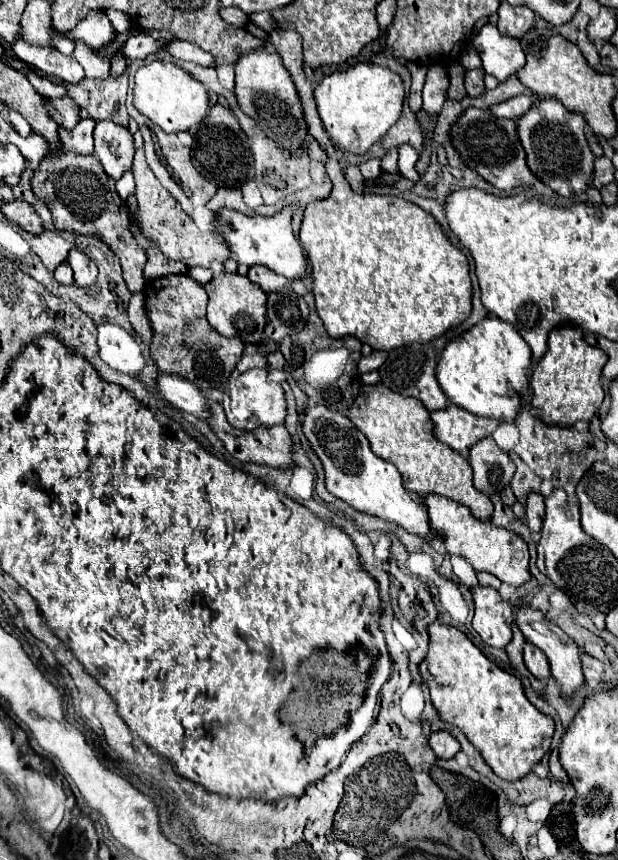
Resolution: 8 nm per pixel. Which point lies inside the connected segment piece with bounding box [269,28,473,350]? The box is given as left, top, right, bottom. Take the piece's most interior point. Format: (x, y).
(383, 270)

